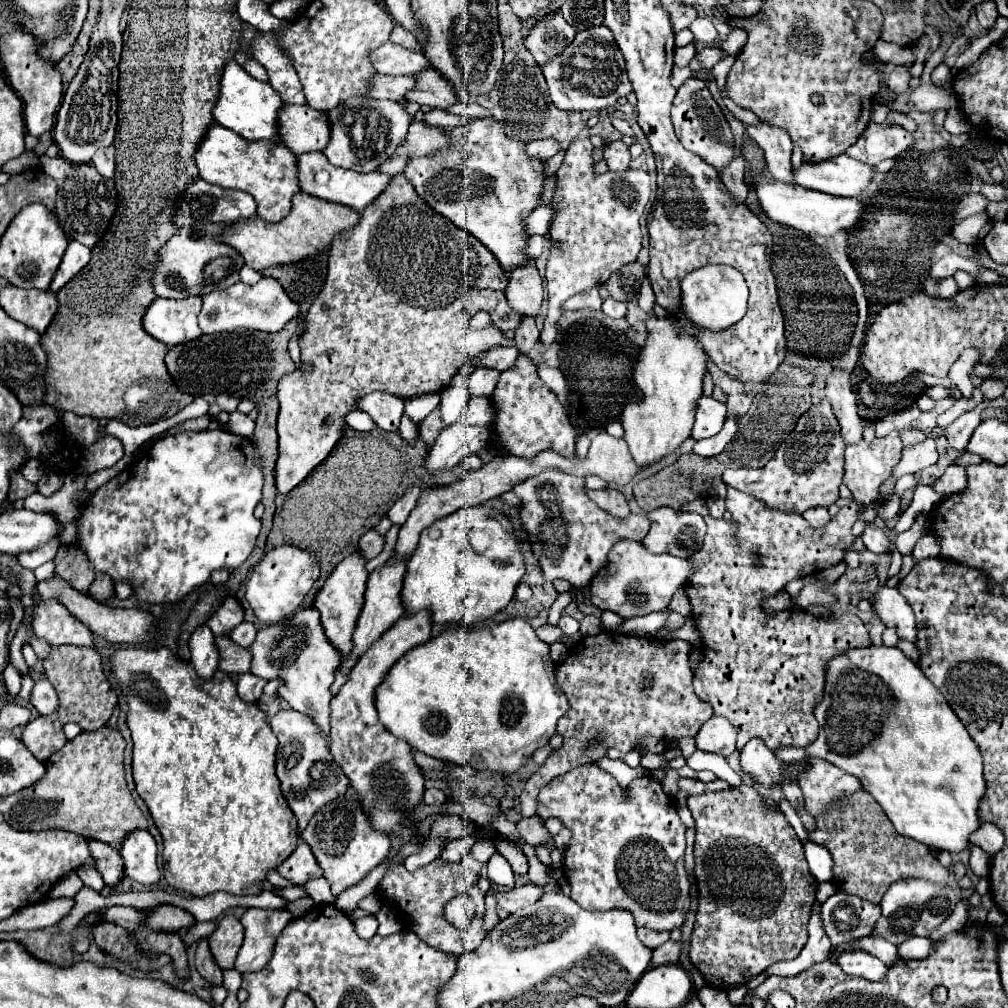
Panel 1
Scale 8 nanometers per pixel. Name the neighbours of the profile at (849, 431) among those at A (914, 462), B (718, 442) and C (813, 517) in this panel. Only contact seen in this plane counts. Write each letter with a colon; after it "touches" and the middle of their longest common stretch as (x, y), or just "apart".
A: apart
B: apart
C: apart

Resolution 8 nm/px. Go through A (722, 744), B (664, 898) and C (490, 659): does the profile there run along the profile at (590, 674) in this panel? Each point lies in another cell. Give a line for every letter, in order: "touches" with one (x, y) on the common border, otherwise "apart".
A: touches (701, 725)
B: touches (554, 778)
C: touches (565, 696)

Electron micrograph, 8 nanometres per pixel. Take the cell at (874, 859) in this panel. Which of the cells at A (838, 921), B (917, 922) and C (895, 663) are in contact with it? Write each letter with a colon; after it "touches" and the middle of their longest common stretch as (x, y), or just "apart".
A: touches (858, 896)
B: touches (911, 877)
C: touches (893, 824)

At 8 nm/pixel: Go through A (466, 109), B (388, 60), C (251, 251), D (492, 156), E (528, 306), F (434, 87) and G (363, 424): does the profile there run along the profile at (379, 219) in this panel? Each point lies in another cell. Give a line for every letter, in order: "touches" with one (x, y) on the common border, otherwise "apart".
A: apart
B: apart
C: touches (344, 229)
D: touches (455, 223)
E: touches (507, 299)
F: apart
G: touches (345, 414)

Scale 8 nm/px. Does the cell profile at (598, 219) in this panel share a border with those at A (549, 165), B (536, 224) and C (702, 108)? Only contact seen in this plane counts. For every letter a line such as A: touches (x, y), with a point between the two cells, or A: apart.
A: touches (561, 162)
B: touches (551, 217)
C: apart

